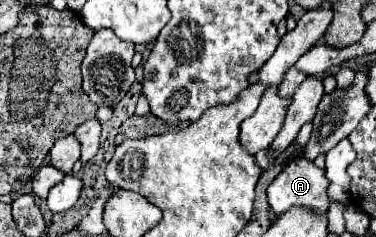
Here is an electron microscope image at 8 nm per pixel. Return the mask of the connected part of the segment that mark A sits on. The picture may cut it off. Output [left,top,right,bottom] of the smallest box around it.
[268,157,330,217]

